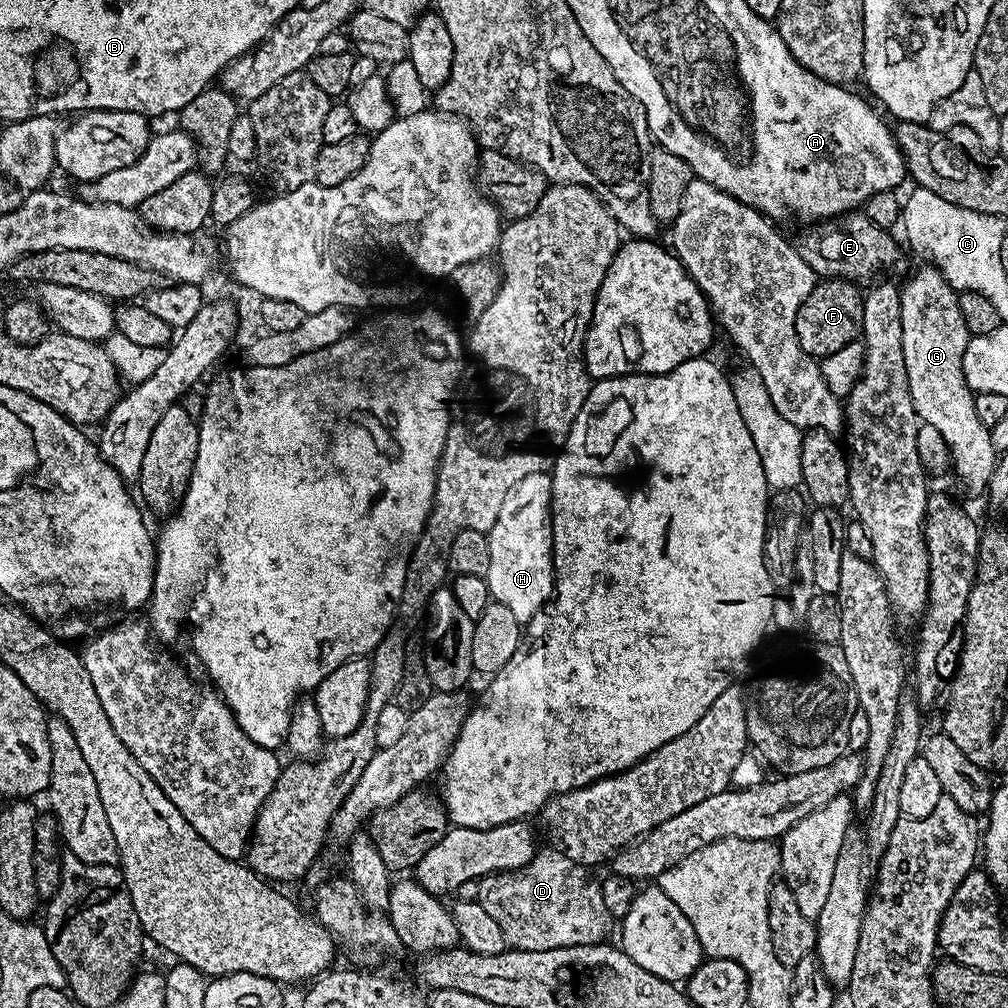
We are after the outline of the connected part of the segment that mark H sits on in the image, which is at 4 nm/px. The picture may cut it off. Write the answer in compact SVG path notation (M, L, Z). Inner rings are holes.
M539 472L522 478L510 490L506 502L502 502L498 522L486 535L490 542L490 570L486 579L493 601L509 607L520 625L531 625L554 596L551 475Z

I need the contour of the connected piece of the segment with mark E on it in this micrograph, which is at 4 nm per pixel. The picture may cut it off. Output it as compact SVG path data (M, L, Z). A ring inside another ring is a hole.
M863 211L849 212L827 221L823 227L809 228L812 229L798 240L798 247L802 258L816 271L817 277L871 281L881 275L880 268L892 268L900 260L900 248L892 237L893 233L871 224Z

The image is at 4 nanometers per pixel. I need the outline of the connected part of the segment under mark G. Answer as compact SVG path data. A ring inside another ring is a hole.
M927 266L928 268L920 268L908 280L908 285L904 284L900 293L900 301L902 302L902 358L906 358L906 378L910 382L910 398L914 402L914 410L917 417L923 423L934 426L934 430L938 430L938 434L942 434L942 438L946 438L946 446L952 455L953 473L960 475L960 480L964 484L969 484L972 488L987 489L988 480L994 474L995 464L998 459L998 453L991 441L992 429L986 427L983 422L978 419L978 410L974 410L974 402L976 401L972 387L966 382L964 377L964 355L966 354L966 346L969 342L968 327L966 322L962 322L962 310L958 310L958 293L956 289L951 288L946 282L946 278L941 274L940 269L935 266Z

